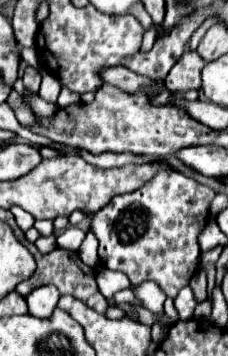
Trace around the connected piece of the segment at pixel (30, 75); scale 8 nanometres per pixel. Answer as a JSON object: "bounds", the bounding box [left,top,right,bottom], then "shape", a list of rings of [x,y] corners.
{"bounds":[22,66,42,92],"shape":[[[28,66],[28,68],[24,70],[24,76],[22,76],[22,80],[24,80],[24,86],[26,86],[28,90],[34,90],[34,92],[38,92],[42,76],[40,76],[40,72],[38,72],[36,68]]]}

